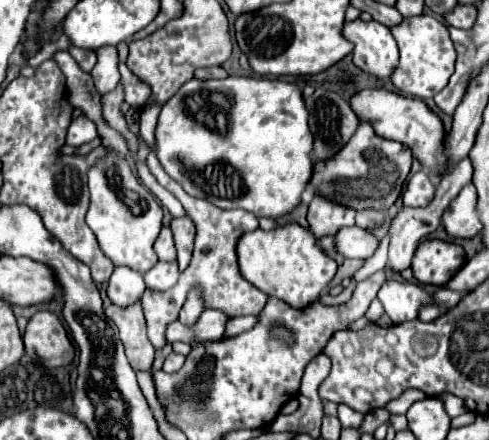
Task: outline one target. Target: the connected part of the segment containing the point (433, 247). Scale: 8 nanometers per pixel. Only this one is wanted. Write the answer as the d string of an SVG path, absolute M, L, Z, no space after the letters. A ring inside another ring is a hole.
M427 239L415 251L415 279L425 285L443 287L465 263L465 251L461 245Z

